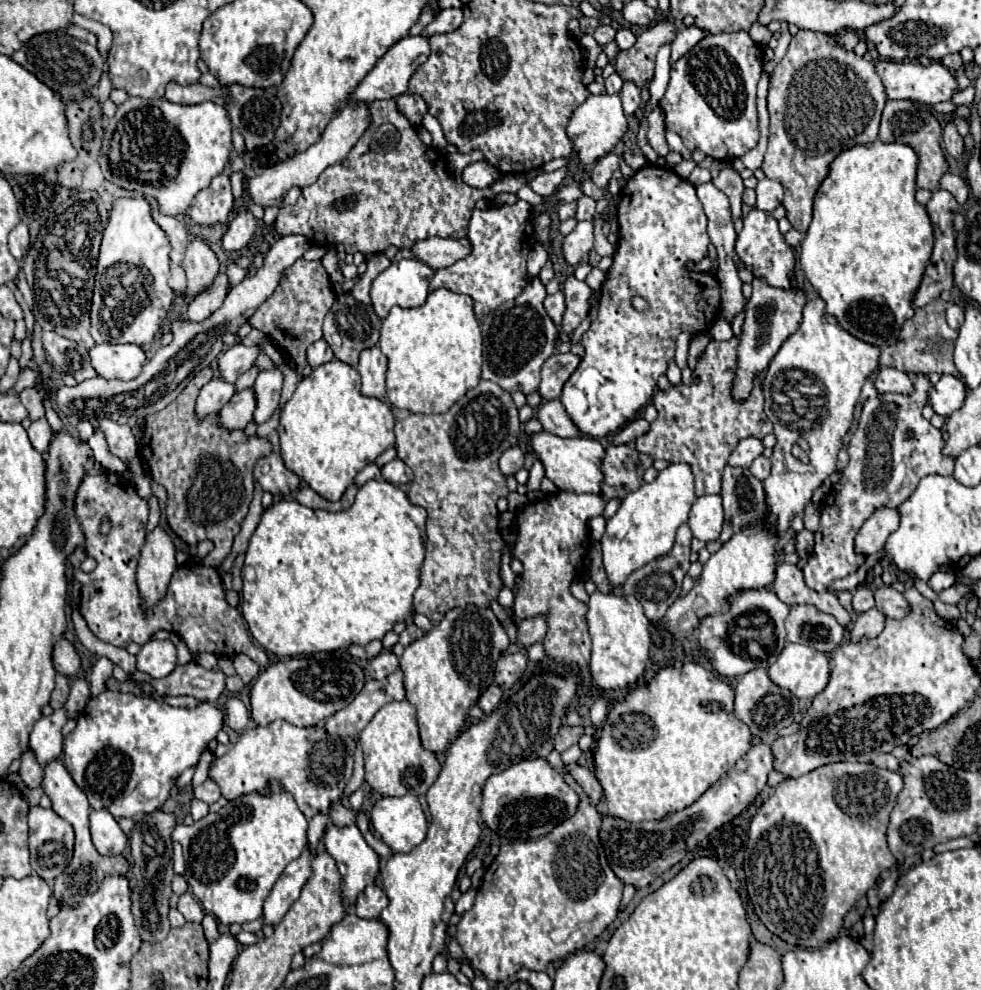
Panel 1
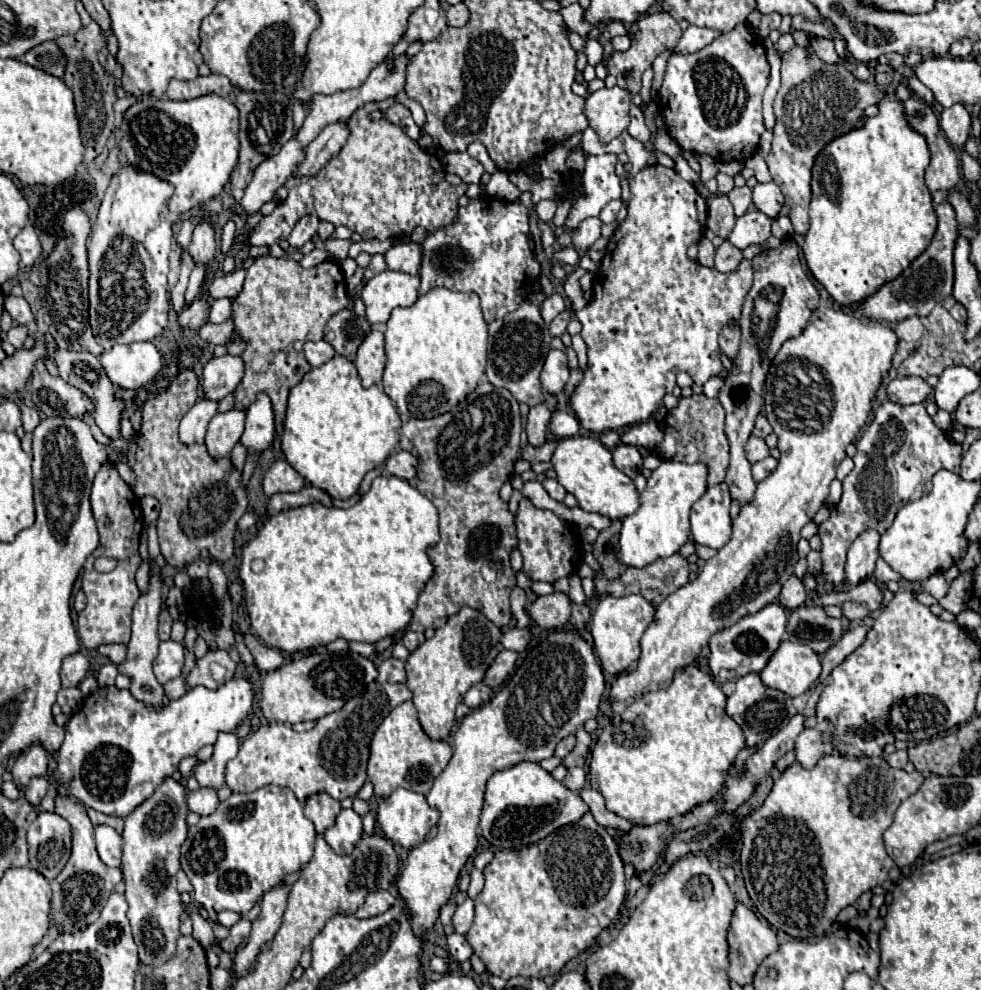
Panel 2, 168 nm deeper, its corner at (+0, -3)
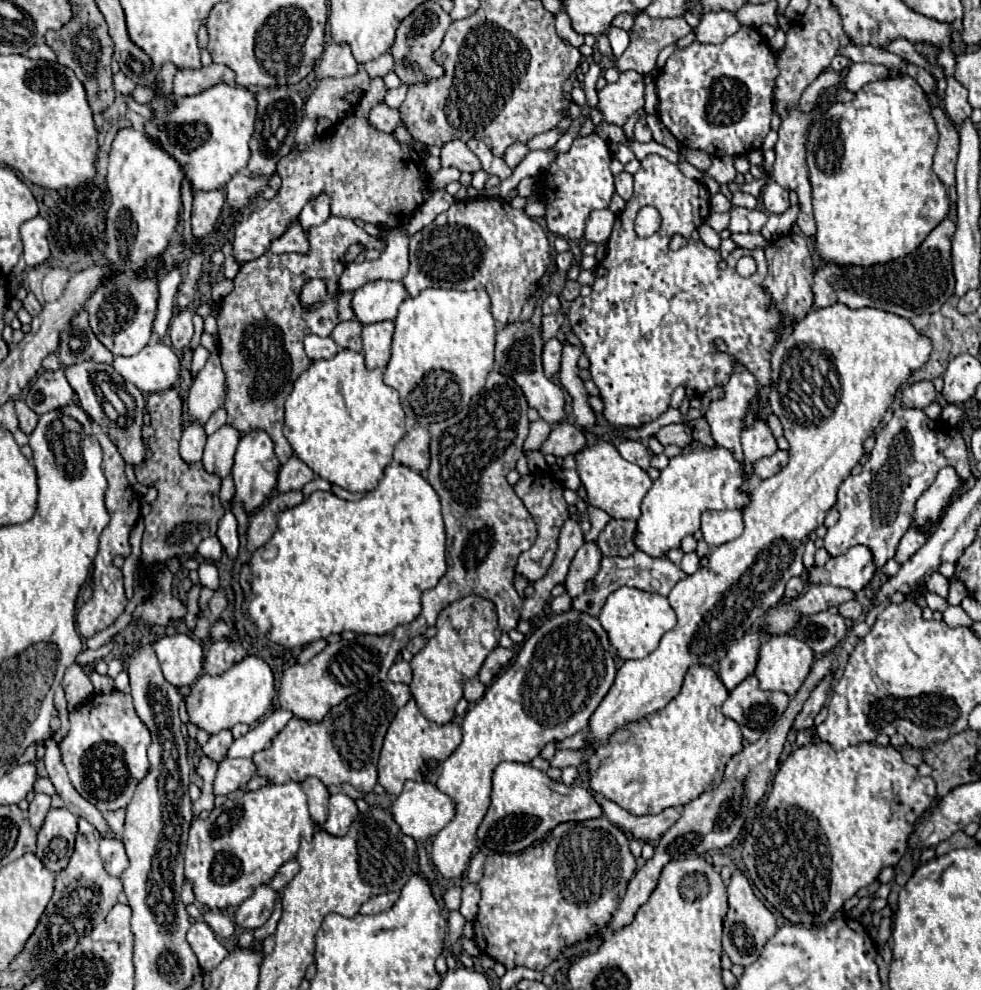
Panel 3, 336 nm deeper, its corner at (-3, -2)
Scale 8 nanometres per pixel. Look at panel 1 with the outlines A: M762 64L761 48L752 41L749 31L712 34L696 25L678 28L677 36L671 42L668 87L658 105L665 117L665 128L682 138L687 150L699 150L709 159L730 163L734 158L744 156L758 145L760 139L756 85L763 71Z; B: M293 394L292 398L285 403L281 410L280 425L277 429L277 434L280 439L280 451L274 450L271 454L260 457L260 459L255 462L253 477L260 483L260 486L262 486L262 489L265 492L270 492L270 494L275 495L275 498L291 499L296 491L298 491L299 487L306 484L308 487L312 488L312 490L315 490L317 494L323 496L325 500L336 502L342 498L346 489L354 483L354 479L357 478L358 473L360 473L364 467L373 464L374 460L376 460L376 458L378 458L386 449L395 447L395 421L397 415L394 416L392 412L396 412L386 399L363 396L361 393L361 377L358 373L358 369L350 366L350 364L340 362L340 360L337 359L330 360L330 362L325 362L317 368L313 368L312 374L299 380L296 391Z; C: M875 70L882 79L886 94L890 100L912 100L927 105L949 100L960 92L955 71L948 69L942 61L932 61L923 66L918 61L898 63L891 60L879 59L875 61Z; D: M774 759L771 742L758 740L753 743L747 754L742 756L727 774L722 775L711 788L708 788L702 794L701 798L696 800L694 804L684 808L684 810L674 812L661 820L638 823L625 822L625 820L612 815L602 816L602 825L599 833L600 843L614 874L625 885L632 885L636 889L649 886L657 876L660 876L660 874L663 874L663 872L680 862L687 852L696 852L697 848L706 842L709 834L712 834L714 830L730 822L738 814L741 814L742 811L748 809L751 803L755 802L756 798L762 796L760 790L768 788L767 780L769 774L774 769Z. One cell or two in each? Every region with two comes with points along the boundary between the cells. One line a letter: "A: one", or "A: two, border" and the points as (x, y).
A: two, border (706, 33), (704, 37), (671, 63)
B: two, border (279, 451), (283, 463), (300, 479), (302, 484)
C: one
D: one

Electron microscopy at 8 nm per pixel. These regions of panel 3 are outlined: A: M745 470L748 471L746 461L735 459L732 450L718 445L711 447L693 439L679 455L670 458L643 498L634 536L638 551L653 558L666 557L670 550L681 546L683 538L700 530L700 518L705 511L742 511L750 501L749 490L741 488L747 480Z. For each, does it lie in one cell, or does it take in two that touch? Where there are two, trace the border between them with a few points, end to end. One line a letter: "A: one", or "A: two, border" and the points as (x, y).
A: one

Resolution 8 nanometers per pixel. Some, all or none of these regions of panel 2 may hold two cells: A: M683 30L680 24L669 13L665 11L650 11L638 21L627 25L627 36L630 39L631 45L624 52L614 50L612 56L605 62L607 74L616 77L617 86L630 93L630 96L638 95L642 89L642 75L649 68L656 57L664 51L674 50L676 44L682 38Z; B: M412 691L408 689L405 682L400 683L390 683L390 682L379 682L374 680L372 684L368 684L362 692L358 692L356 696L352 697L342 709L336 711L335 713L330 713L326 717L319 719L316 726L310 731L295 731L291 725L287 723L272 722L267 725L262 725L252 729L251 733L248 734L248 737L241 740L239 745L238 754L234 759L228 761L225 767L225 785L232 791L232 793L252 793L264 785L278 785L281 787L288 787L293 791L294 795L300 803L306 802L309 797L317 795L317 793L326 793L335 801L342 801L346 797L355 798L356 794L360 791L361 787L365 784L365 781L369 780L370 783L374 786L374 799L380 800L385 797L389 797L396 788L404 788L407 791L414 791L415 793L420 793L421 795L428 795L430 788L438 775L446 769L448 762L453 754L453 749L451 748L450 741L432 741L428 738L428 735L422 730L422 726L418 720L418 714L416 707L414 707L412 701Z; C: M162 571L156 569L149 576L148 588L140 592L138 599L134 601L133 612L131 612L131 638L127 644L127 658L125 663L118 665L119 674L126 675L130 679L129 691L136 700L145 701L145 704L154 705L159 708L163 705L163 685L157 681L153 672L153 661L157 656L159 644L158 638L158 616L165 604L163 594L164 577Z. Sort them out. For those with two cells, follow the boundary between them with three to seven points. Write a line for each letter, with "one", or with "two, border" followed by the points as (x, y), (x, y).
A: one
B: two, border (411, 700), (408, 699), (398, 704), (377, 725), (371, 735), (366, 761), (367, 779)
C: one

